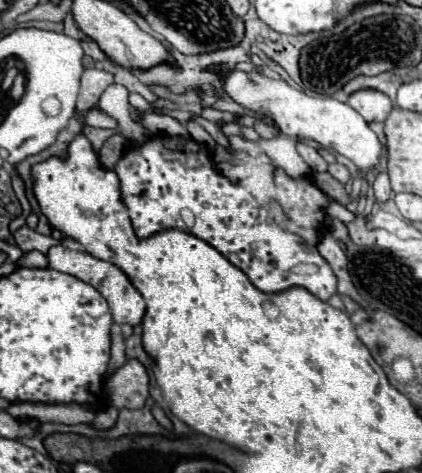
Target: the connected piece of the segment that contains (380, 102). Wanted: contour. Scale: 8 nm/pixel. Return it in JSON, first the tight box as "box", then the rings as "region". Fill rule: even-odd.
{"box":[348,89,392,123],"region":[[[360,89],[354,91],[348,99],[350,107],[354,107],[368,123],[382,123],[390,111],[392,111],[392,101],[388,95],[376,89]]]}

